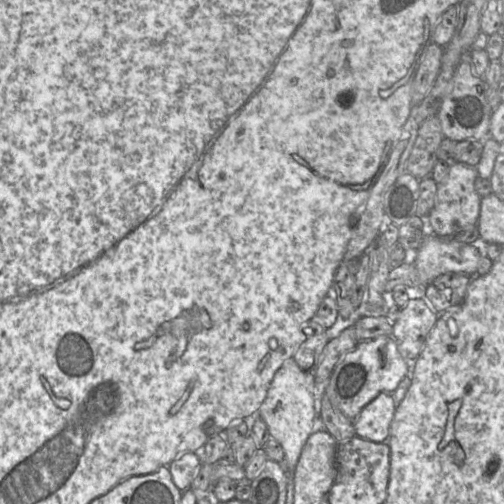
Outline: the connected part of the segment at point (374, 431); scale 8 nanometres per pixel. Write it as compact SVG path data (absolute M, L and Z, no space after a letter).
M380 393L353 420L355 436L377 443L387 442L396 408L391 393Z

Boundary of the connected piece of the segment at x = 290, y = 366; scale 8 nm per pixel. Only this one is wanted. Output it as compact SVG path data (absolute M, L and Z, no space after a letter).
M292 357L286 359L274 373L256 416L264 420L270 436L277 440L284 450L284 466L288 472L287 488L289 488L289 476L293 477L302 448L318 427L320 419L316 408L314 373L302 370Z

